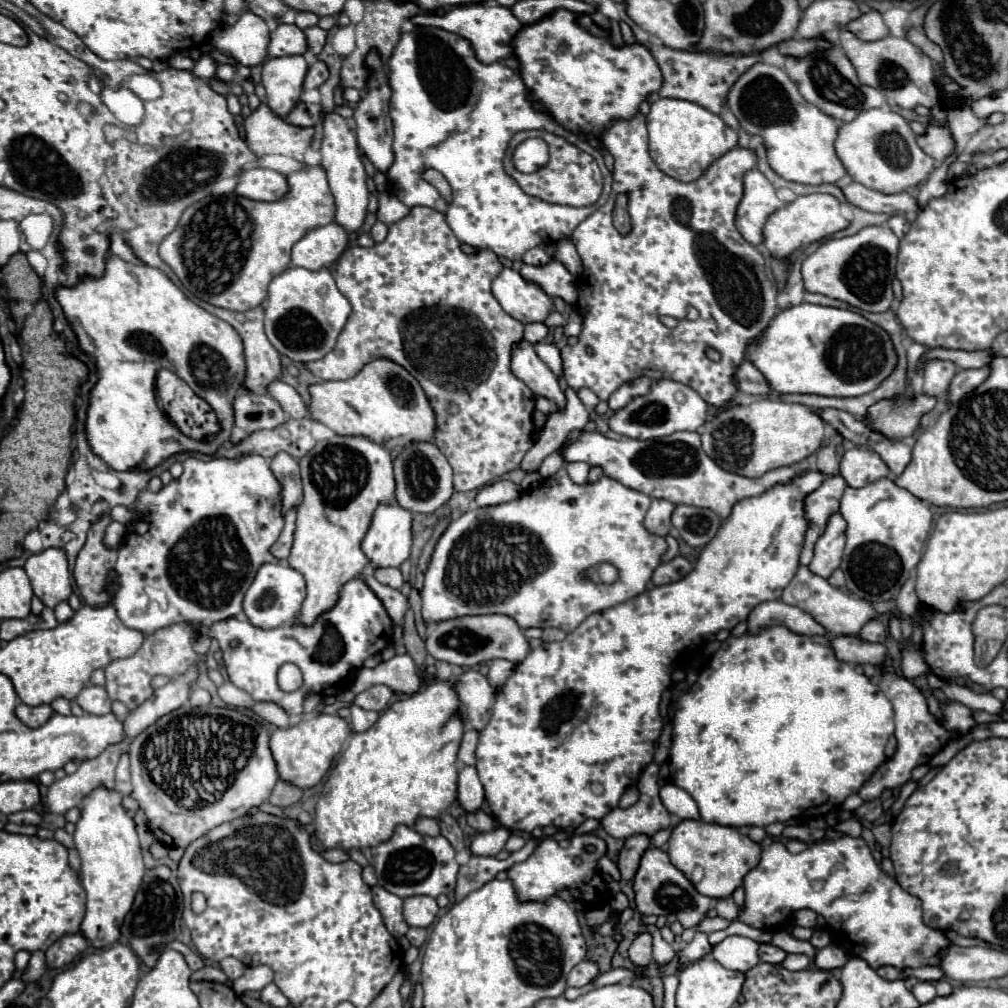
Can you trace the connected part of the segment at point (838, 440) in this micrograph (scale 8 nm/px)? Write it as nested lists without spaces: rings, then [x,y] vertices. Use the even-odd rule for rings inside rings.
[[[837,432],[831,434],[829,442],[817,450],[817,466],[815,468],[821,470],[823,474],[839,474],[839,462],[845,452],[843,442],[845,440],[841,434],[837,434]]]

